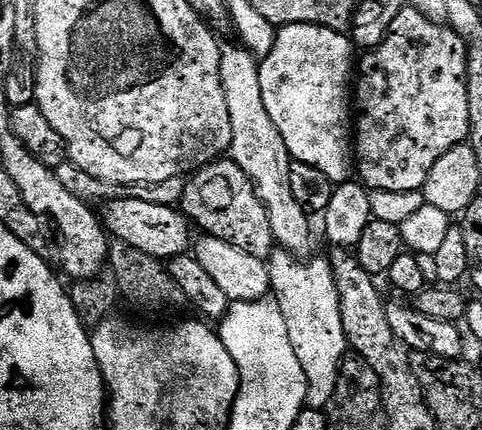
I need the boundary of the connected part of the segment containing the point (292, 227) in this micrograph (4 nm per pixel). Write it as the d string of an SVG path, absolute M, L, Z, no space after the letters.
M224 45L220 49L221 81L233 130L230 158L244 170L246 177L250 177L262 205L266 205L266 217L270 217L270 233L274 233L276 247L304 261L313 254L312 223L308 220L311 219L309 212L304 211L294 193L290 193L290 165L294 160L286 149L286 141L282 141L282 133L278 133L274 121L270 121L270 113L266 113L259 62L244 46L235 46Z

